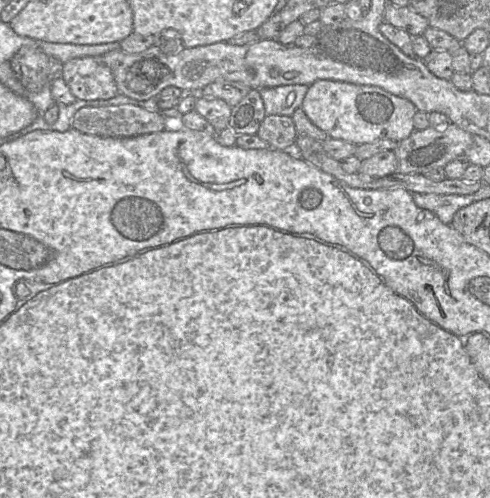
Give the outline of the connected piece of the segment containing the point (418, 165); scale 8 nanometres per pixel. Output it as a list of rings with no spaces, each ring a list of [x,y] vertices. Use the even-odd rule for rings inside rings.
[[[453,123],[441,128],[430,125],[423,130],[415,129],[407,138],[398,142],[398,146],[394,149],[397,159],[396,172],[426,175],[433,168],[445,167],[456,157],[465,154],[472,143],[472,137],[473,135]]]

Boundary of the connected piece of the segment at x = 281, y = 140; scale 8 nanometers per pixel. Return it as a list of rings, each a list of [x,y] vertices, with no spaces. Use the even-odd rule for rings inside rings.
[[[266,115],[256,133],[271,149],[292,150],[298,136],[291,116]]]

